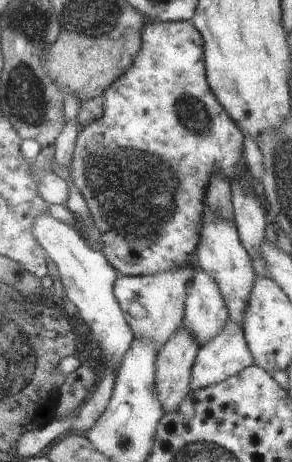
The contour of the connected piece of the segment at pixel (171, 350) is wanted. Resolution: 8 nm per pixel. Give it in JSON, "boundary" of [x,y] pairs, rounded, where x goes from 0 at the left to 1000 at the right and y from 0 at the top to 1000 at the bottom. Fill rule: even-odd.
{"boundary":[[[620,701],[606,723],[586,727],[565,749],[541,758],[531,840],[558,896],[599,892],[620,879],[627,861],[647,853],[658,792],[682,751],[647,714]]]}

